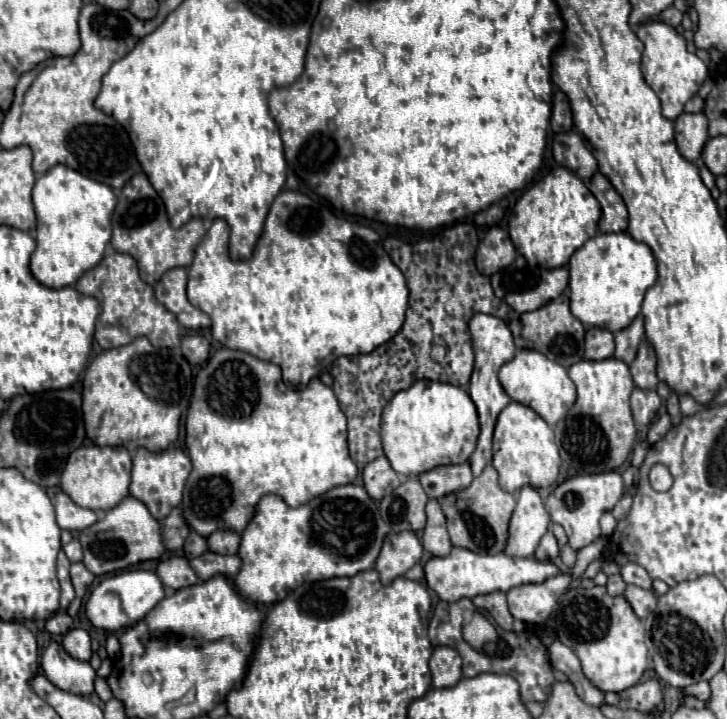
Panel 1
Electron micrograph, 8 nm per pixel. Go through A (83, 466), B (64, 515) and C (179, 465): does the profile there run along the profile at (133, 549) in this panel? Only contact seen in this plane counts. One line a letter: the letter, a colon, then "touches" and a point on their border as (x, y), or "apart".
A: touches (115, 505)
B: touches (91, 524)
C: touches (145, 506)

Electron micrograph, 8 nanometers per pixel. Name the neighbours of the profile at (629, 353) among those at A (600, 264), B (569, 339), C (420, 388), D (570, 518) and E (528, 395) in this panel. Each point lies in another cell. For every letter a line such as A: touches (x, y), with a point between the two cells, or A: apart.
A: touches (627, 325)
B: apart
C: apart
D: apart
E: apart

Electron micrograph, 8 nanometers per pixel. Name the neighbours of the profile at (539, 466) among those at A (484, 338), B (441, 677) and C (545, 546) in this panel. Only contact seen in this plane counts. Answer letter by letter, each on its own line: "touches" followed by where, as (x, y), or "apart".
A: touches (495, 427)
B: apart
C: apart

